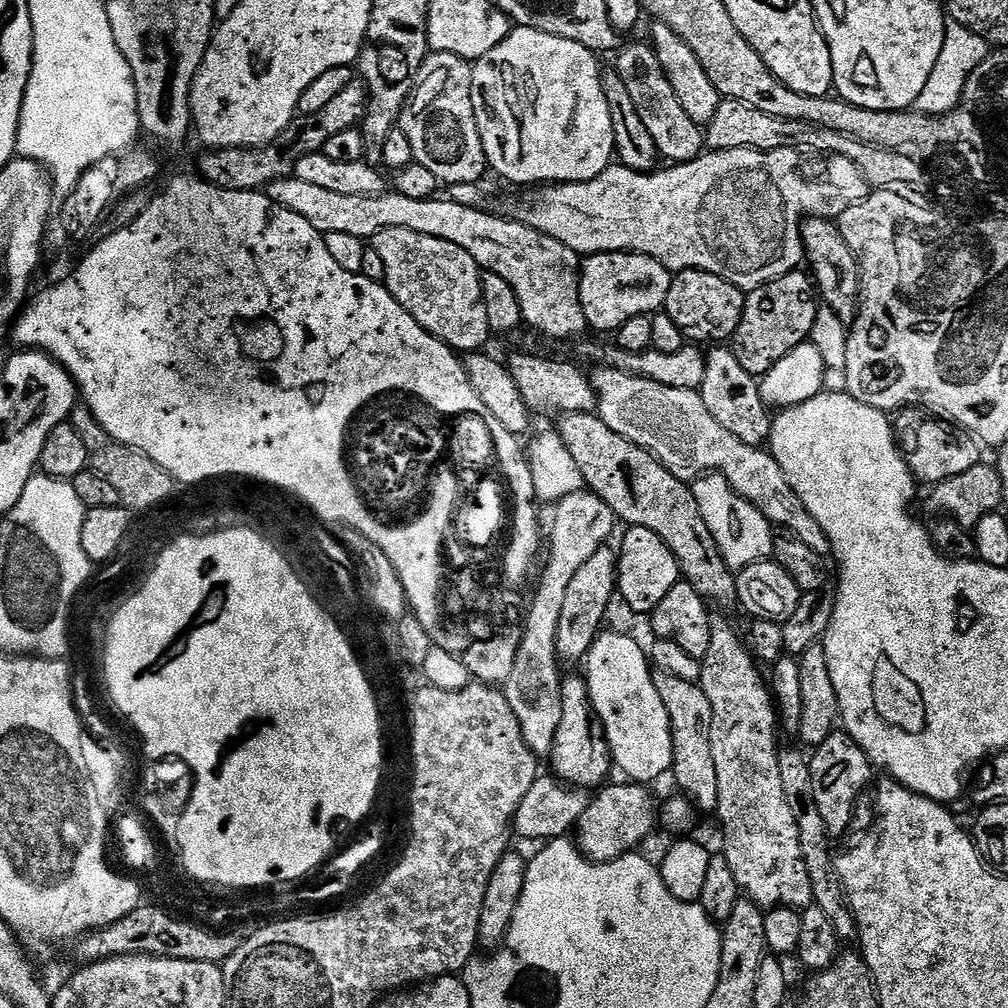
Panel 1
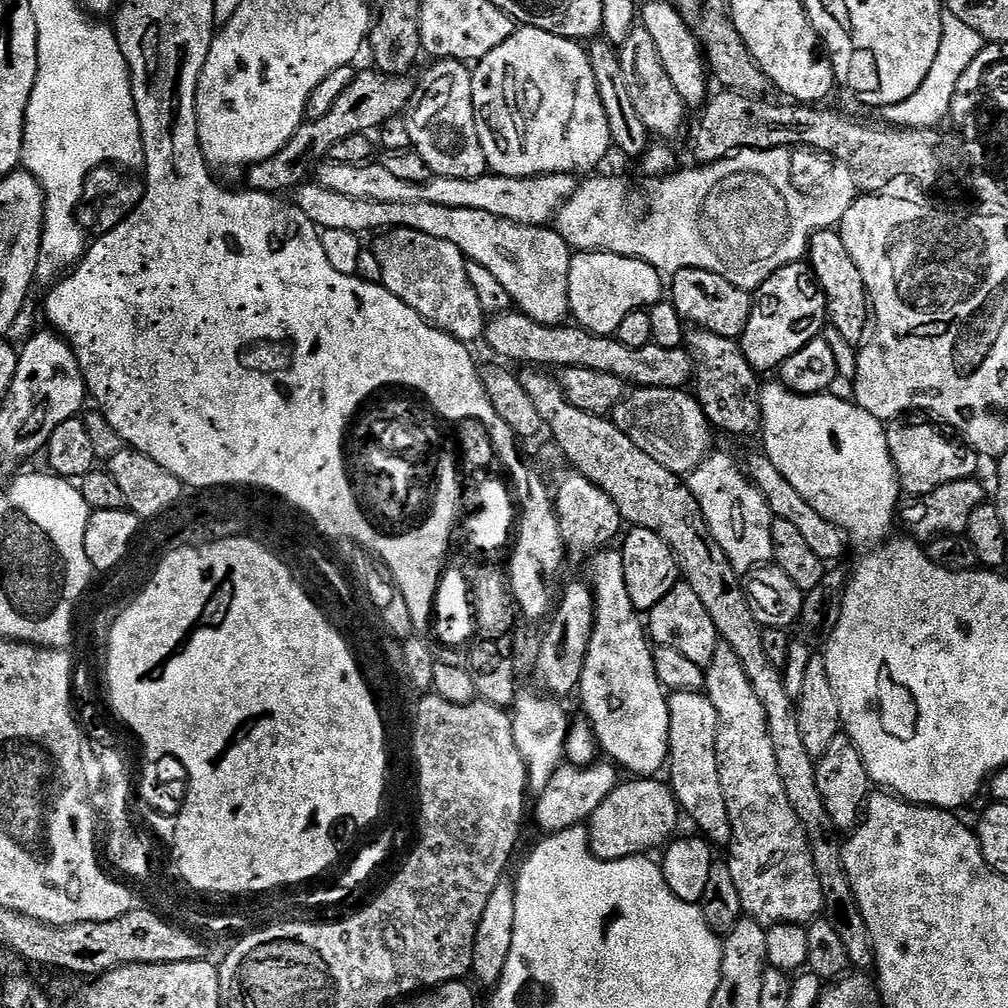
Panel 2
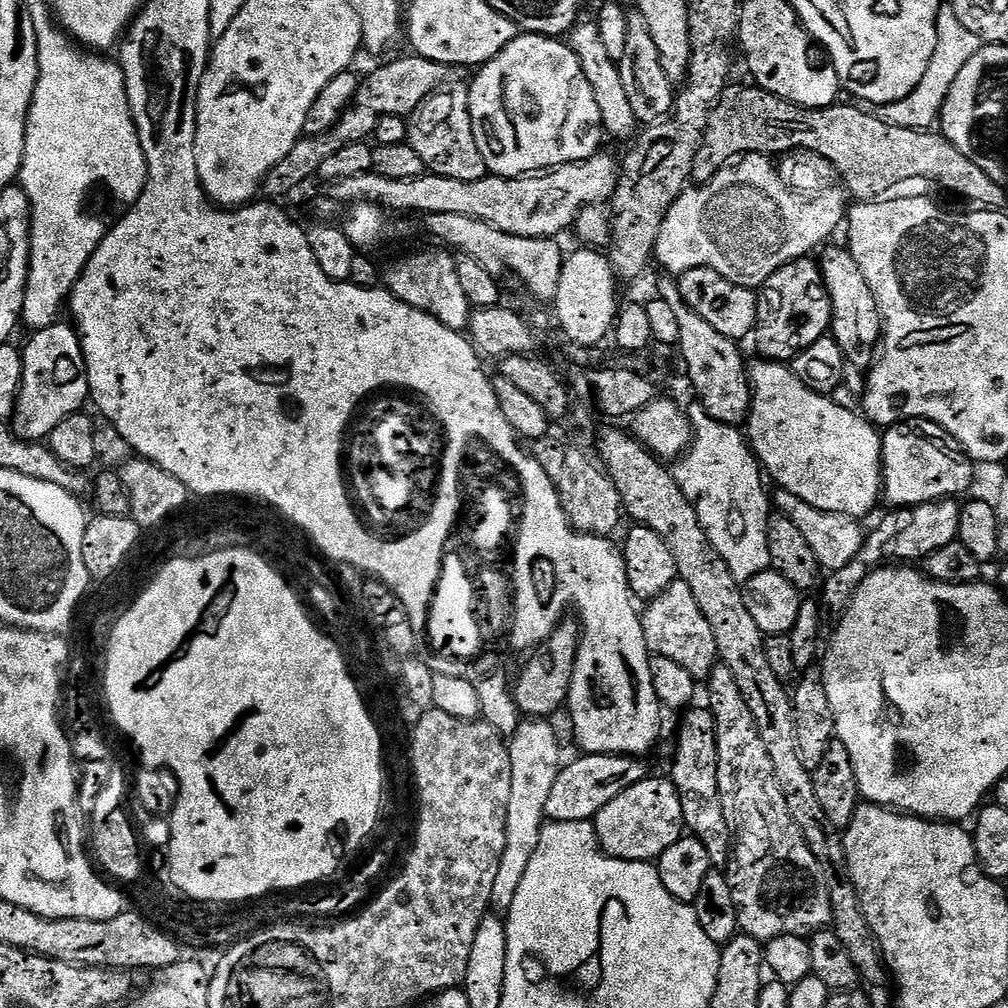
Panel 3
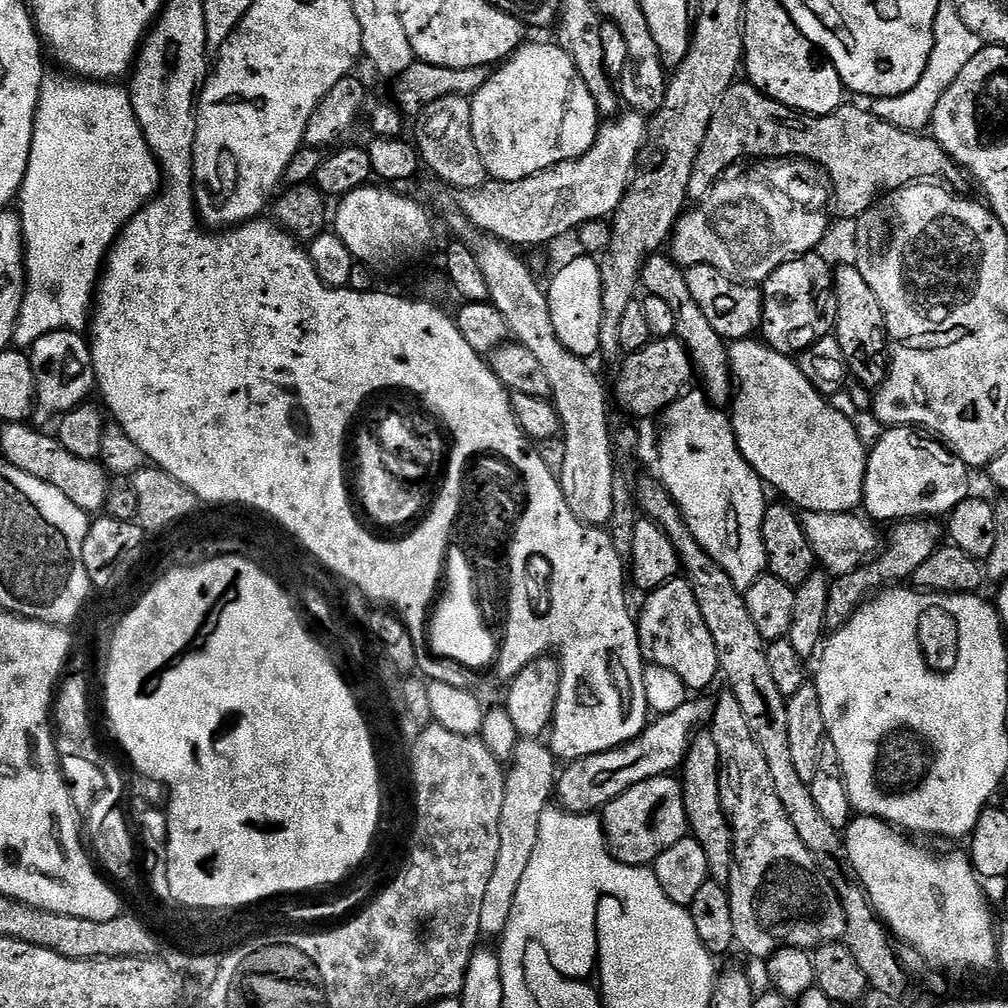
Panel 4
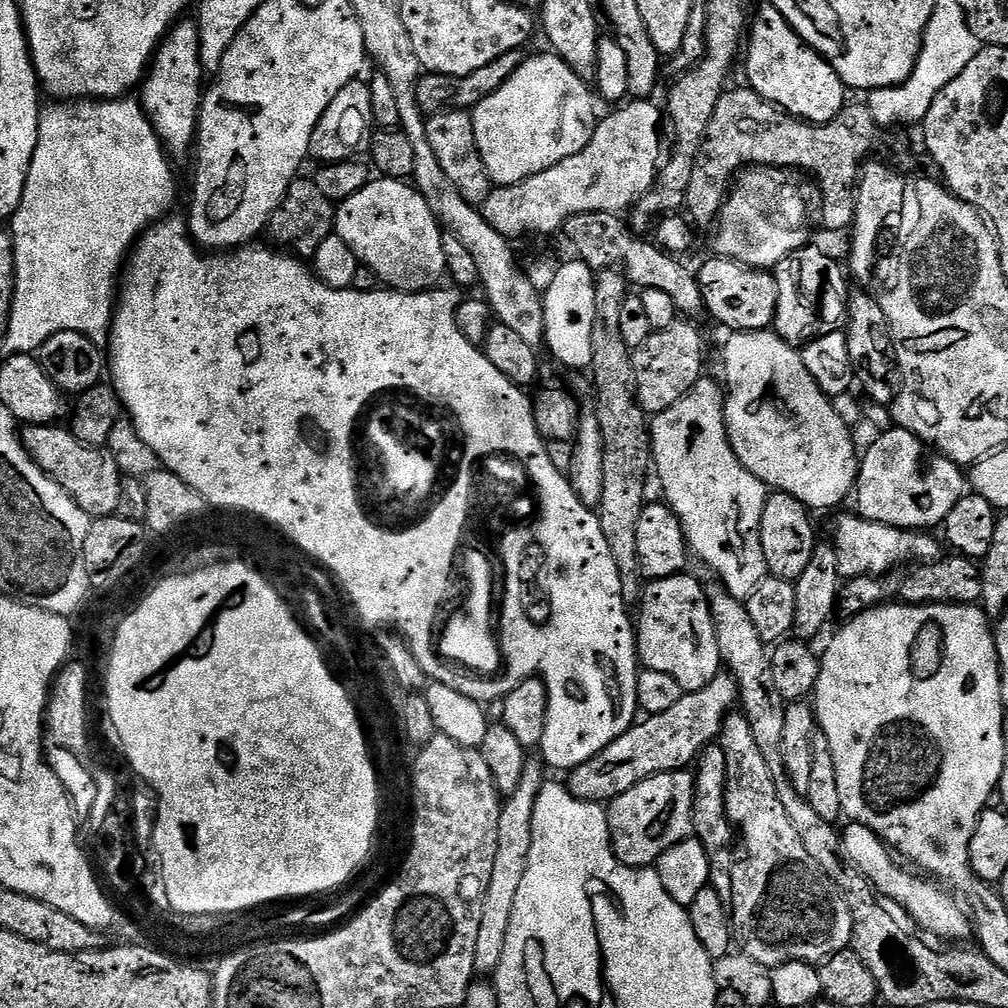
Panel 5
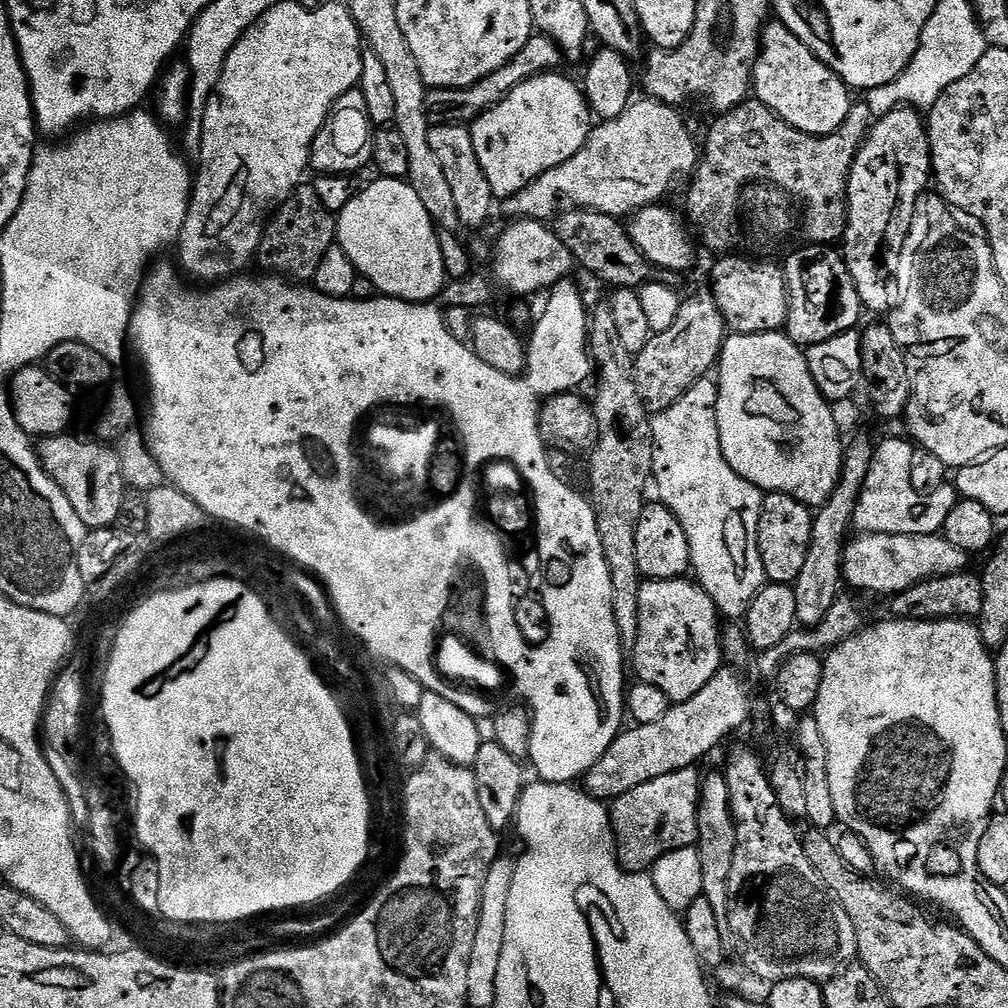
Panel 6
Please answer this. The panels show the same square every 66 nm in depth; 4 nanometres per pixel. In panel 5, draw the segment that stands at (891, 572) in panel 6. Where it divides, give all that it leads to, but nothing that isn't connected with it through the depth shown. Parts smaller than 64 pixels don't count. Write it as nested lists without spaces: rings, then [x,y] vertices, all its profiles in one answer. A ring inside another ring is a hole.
[[[859,514],[851,515],[837,518],[830,537],[834,554],[838,556],[838,574],[841,581],[847,582],[863,576],[887,576],[907,560],[916,560],[912,562],[923,565],[941,559],[941,541],[936,541],[927,531],[895,528],[870,522]]]

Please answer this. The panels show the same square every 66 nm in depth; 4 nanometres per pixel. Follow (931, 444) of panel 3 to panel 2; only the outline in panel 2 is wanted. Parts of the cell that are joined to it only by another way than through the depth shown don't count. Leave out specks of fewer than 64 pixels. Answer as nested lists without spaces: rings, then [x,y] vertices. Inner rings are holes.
[[[897,418],[887,425],[886,431],[888,449],[896,467],[896,479],[909,497],[930,494],[938,490],[938,486],[946,486],[946,482],[973,479],[977,475],[976,467],[982,463],[981,457],[967,443],[953,438],[943,427],[927,419]]]

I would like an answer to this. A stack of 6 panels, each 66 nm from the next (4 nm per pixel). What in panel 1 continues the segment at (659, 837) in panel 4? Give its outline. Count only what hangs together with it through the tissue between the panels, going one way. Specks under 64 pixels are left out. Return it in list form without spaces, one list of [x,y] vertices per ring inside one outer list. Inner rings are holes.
[[[635,782],[623,783],[601,787],[589,799],[586,814],[582,814],[575,826],[574,843],[593,864],[609,864],[635,853],[639,849],[636,847],[651,834],[656,820],[658,824],[658,800],[656,804],[655,798],[648,793],[649,789]]]

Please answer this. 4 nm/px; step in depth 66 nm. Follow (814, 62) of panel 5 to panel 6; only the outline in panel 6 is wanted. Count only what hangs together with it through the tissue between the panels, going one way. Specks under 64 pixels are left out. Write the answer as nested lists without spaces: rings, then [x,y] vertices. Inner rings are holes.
[[[769,22],[760,33],[760,51],[752,67],[752,87],[755,99],[778,114],[790,126],[811,136],[825,136],[850,114],[853,93],[838,74],[834,74],[785,24]]]

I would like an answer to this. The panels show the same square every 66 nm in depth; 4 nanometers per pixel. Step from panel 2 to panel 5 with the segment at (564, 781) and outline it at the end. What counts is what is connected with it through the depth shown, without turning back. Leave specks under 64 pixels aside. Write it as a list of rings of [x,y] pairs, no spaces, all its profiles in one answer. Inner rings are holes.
[[[728,674],[715,676],[702,690],[683,693],[681,699],[665,713],[649,715],[644,721],[641,719],[633,723],[628,731],[610,742],[610,746],[606,746],[594,758],[571,769],[569,776],[572,777],[566,780],[566,787],[580,800],[604,804],[626,794],[626,790],[638,786],[638,782],[646,778],[687,769],[719,737],[724,719],[737,704],[736,681]]]

